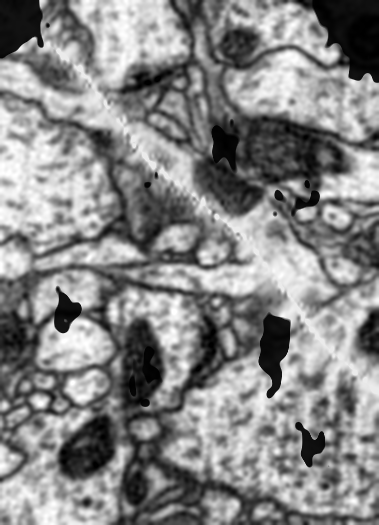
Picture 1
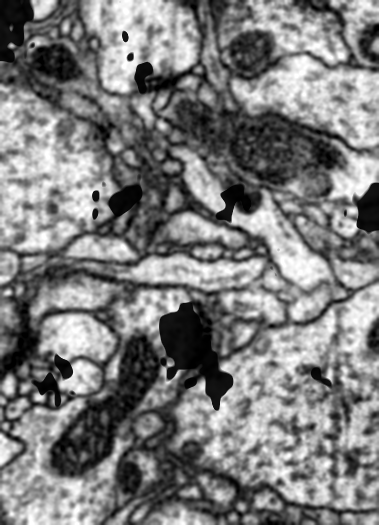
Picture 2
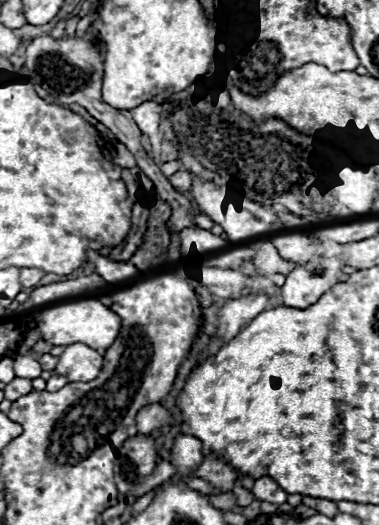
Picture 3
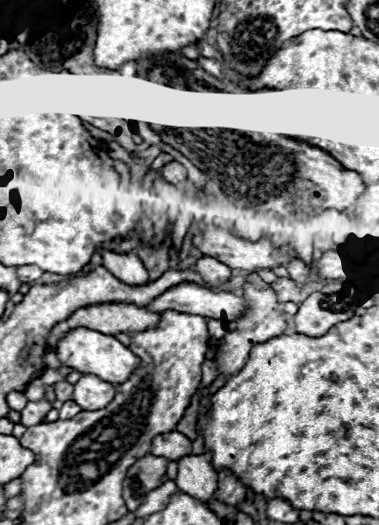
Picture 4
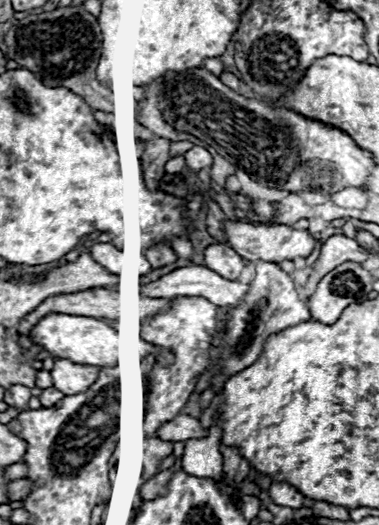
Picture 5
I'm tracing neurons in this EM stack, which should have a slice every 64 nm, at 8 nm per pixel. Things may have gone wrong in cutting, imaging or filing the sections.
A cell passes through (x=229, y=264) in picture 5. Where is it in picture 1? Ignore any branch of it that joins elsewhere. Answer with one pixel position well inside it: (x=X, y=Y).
(x=213, y=251)

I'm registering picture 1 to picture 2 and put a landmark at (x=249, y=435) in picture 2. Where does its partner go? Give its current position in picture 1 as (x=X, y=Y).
(x=254, y=440)

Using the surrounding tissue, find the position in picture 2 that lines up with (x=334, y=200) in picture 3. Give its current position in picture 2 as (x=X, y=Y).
(x=330, y=183)

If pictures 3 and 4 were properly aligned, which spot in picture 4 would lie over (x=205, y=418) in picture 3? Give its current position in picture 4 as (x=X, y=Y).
(x=214, y=445)

